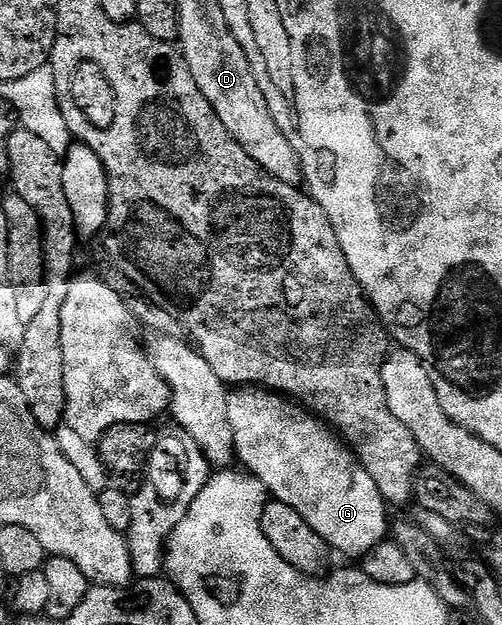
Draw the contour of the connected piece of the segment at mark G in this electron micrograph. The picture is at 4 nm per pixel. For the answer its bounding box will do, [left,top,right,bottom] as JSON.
[229,384,392,556]

